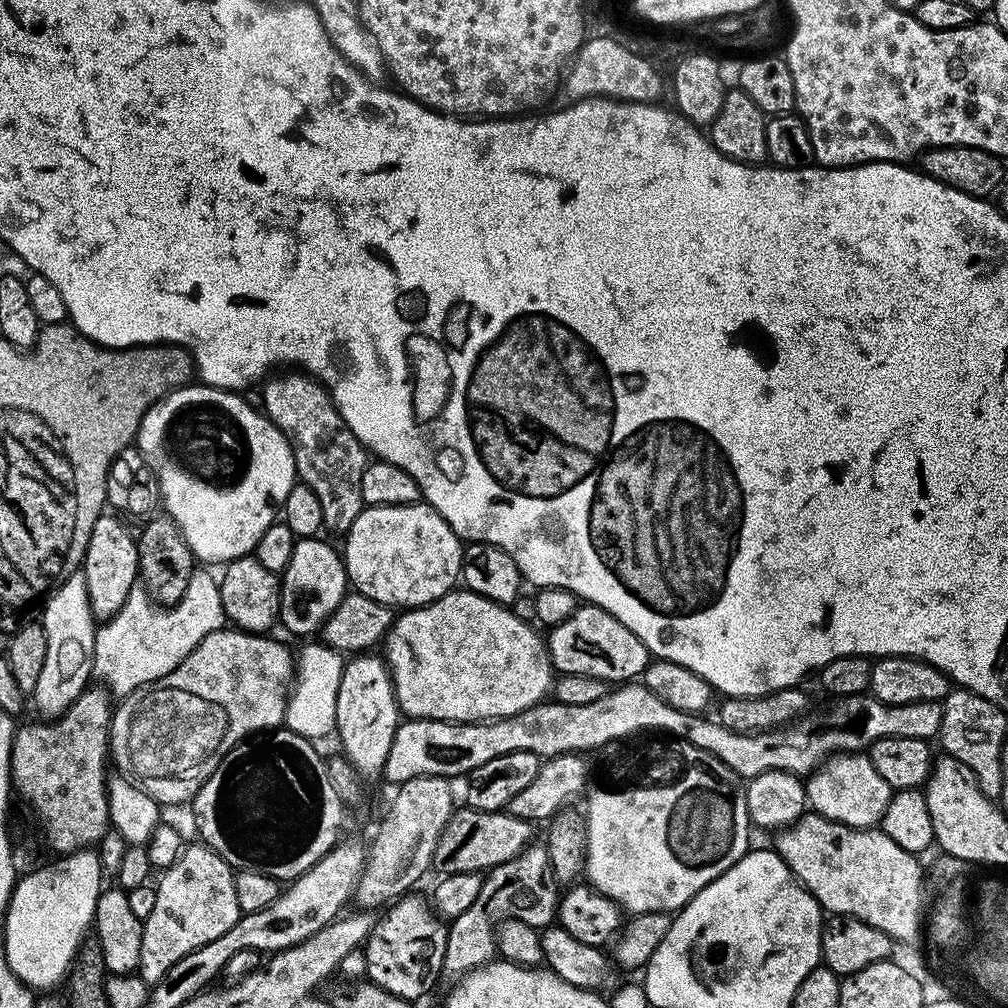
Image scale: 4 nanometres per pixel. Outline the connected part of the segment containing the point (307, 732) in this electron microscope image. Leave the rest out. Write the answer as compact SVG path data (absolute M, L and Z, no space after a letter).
M308 642L294 660L294 683L290 688L288 708L284 711L287 731L298 734L313 742L320 742L323 736L332 736L336 730L334 706L338 706L338 682L346 663L341 653L335 652L323 642Z

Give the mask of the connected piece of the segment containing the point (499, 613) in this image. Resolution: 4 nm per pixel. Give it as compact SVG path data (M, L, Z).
M453 590L433 604L425 604L423 608L410 608L401 611L393 619L392 629L382 641L382 655L392 676L392 685L396 691L396 701L401 713L414 720L501 720L504 716L513 716L522 710L530 710L538 703L547 701L554 688L554 669L548 656L548 645L543 635L532 629L533 625L527 620L518 618L512 613L511 607L494 602L482 594L474 594L467 590Z

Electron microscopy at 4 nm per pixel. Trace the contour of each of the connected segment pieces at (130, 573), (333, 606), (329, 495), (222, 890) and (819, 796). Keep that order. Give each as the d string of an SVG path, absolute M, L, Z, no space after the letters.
M101 513L94 524L94 529L91 530L90 542L87 543L82 565L82 575L87 582L87 594L90 598L92 614L102 622L118 613L139 577L137 541L124 526L125 521L118 519L120 518L113 513Z
M300 538L297 539L294 546L294 554L290 554L290 566L286 566L286 570L280 576L280 619L279 623L284 624L284 628L288 632L293 632L296 636L308 636L304 638L312 638L312 636L323 629L324 624L334 614L334 610L338 610L338 604L342 602L342 598L348 595L350 585L348 583L348 575L344 569L344 557L339 551L336 552L330 545L324 541L324 538Z
M288 370L285 376L269 375L263 381L262 411L292 448L299 483L310 486L322 505L322 522L327 531L343 534L366 506L362 498L362 474L370 463L364 445L354 438L350 426L338 414L327 388L300 370Z
M203 842L189 843L183 854L174 862L174 866L163 869L159 873L160 881L155 881L154 887L156 897L154 898L154 910L150 918L144 921L142 930L142 954L140 955L140 967L138 975L143 978L148 985L158 983L186 954L206 946L206 942L214 942L214 938L226 934L234 922L241 918L241 910L238 906L238 894L234 890L236 881L236 872L231 864L228 864L214 851Z
M841 752L833 754L806 780L806 804L813 812L851 828L876 828L884 817L893 788L874 770L867 754Z

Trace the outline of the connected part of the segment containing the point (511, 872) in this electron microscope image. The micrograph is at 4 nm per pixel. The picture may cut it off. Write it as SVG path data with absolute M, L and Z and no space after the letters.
M533 842L510 862L488 869L478 898L448 924L444 972L452 978L459 978L492 963L497 955L497 929L504 920L518 919L537 930L549 927L557 917L559 897L560 888L543 843Z

